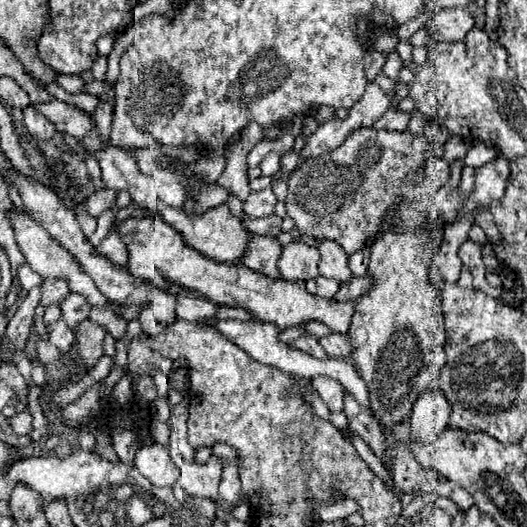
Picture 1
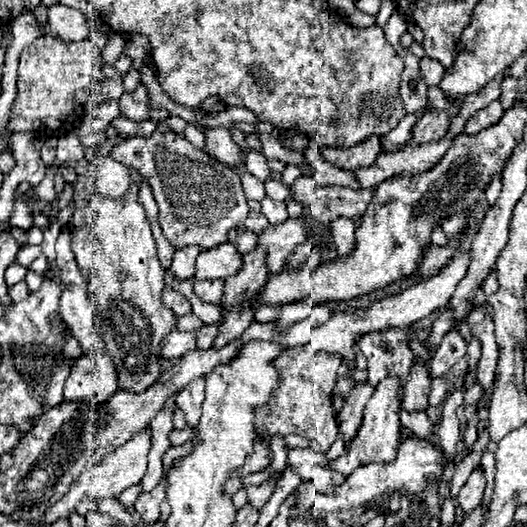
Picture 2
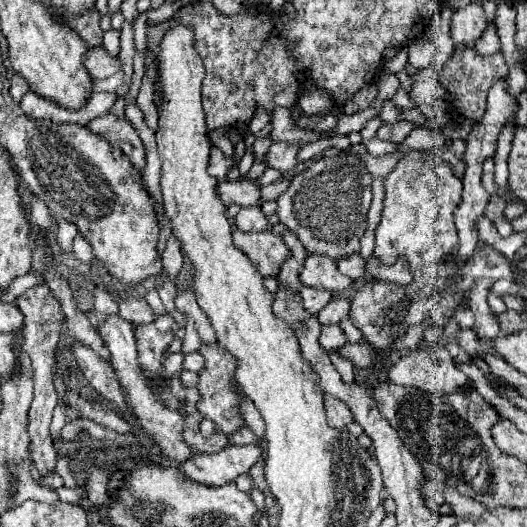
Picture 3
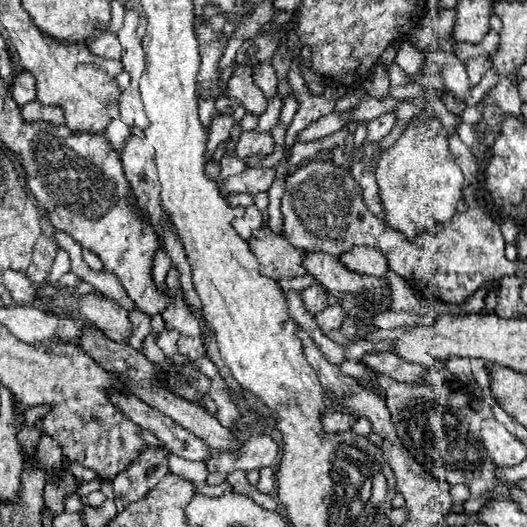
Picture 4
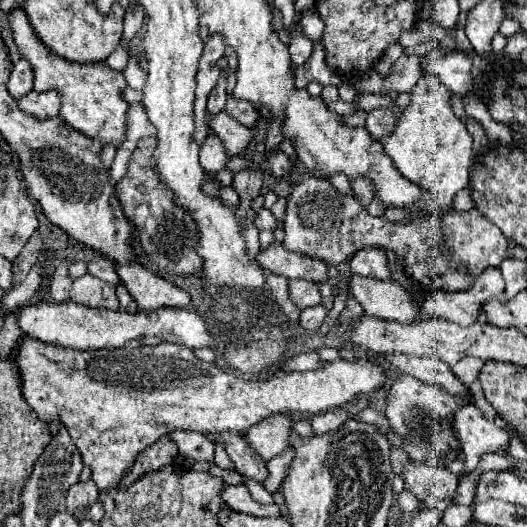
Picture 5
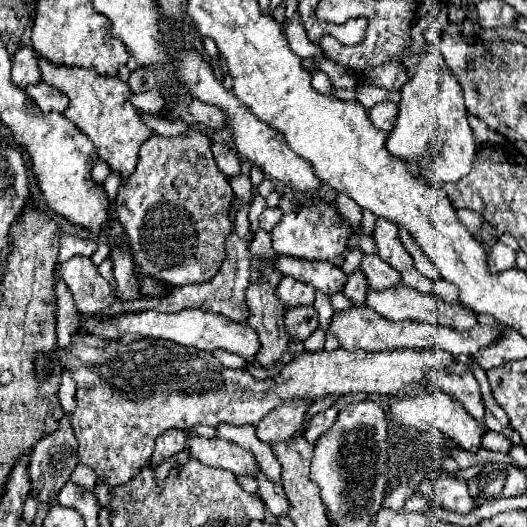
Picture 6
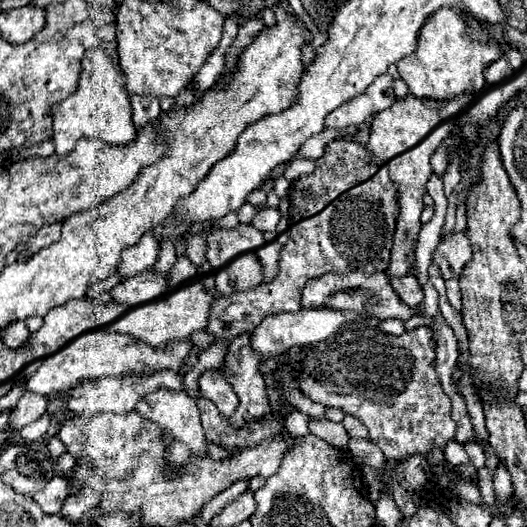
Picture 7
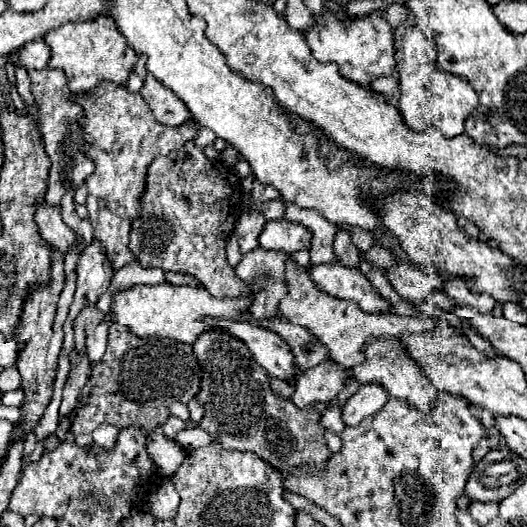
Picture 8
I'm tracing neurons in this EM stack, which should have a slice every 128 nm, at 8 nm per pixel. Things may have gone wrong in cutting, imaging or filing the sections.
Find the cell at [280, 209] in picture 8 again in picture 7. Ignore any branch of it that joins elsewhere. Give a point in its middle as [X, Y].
[266, 219]

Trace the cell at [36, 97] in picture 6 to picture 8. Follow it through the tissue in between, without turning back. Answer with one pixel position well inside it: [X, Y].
[59, 118]

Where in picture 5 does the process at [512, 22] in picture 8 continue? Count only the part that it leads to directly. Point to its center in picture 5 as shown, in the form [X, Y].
[485, 20]

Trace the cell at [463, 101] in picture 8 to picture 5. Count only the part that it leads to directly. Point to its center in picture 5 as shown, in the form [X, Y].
[432, 148]

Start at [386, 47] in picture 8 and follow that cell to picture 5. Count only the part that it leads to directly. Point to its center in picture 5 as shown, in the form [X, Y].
[356, 32]

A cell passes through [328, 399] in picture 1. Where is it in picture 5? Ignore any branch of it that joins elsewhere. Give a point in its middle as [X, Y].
[332, 420]

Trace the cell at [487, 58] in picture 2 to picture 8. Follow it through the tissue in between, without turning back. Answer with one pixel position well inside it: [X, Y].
[124, 137]

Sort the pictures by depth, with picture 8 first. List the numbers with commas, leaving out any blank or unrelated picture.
8, 7, 6, 5, 4, 3, 2, 1

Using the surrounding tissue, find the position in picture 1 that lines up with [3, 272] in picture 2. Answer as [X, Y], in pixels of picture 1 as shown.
[524, 271]

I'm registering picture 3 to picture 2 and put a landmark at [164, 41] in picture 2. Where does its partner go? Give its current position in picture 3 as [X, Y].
[363, 48]

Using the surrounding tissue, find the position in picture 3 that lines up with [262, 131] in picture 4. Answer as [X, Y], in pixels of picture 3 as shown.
[267, 135]

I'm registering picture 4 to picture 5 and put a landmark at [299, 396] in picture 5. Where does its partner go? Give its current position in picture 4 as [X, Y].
[304, 400]

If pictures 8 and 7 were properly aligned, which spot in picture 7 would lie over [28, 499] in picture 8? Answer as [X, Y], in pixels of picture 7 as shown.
[501, 494]

